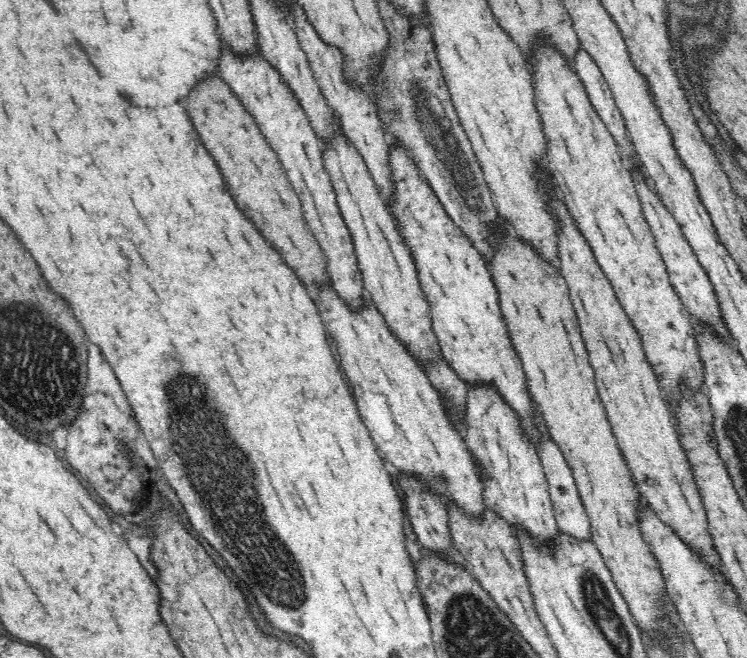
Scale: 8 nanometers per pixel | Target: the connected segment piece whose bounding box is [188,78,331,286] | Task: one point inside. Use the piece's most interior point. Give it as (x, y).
(257, 180)

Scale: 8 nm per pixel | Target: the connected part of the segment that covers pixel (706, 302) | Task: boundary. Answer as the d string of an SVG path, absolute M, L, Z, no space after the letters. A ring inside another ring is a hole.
M629 164L628 171L634 181L640 204L642 205L642 212L652 235L654 235L654 242L664 265L666 265L667 274L670 278L670 283L674 290L678 293L680 300L683 302L687 312L693 317L693 321L703 322L709 324L719 336L731 340L730 331L727 330L725 320L722 318L720 304L718 297L714 293L714 285L712 285L708 274L704 271L702 265L698 261L696 254L690 247L689 241L685 239L682 229L678 221L673 217L667 206L661 201L650 181L646 181L644 175L644 168L639 164Z

